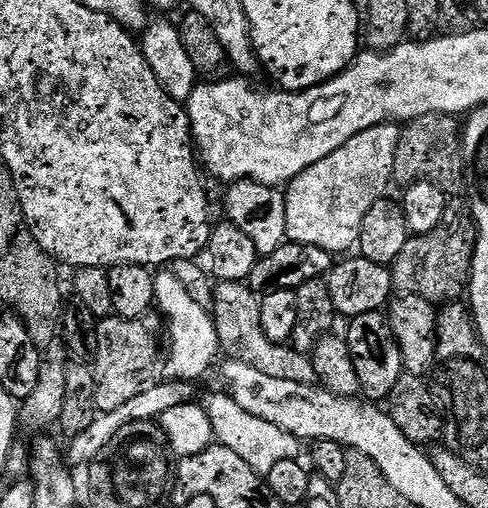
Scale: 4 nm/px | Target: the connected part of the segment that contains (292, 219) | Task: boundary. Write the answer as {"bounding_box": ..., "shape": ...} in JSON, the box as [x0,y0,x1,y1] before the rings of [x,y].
{"bounding_box":[284,123,401,255],"shape":[[[397,123],[371,127],[290,181],[284,190],[288,240],[295,245],[323,247],[334,255],[348,254],[348,249],[357,245],[367,211],[388,194],[401,131]]]}

